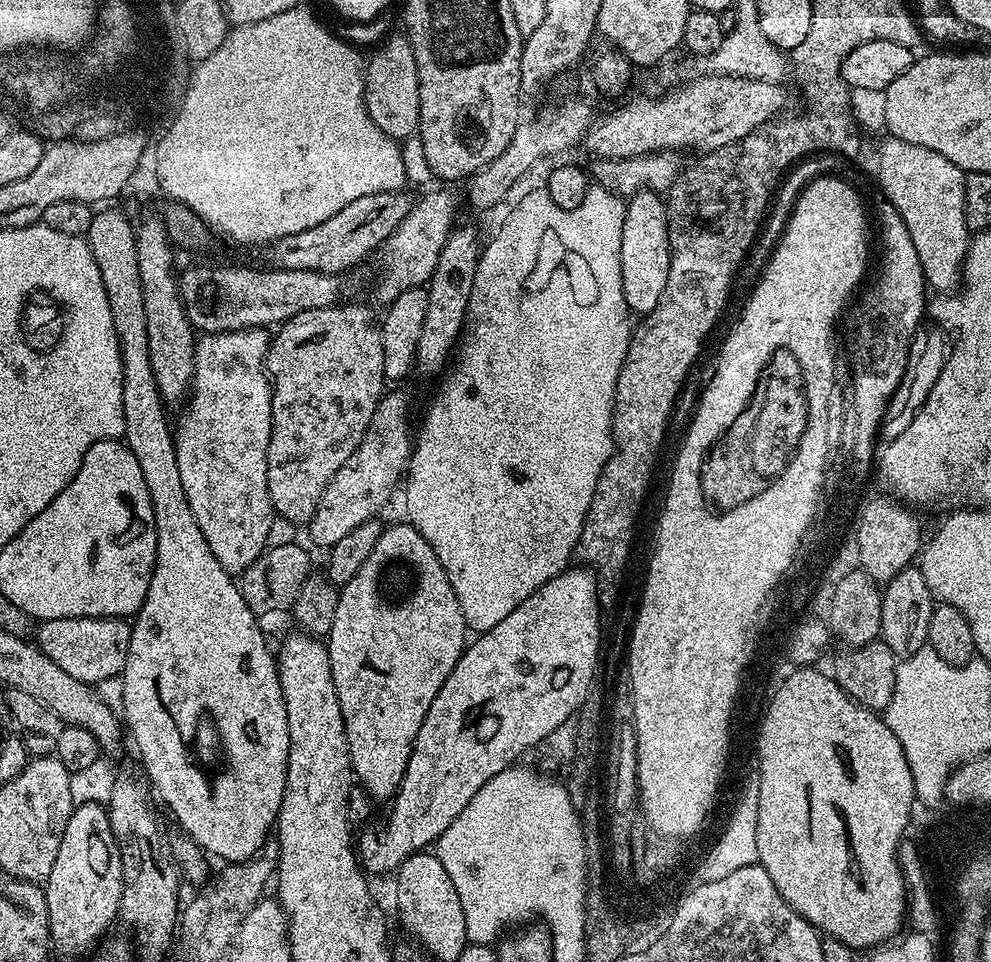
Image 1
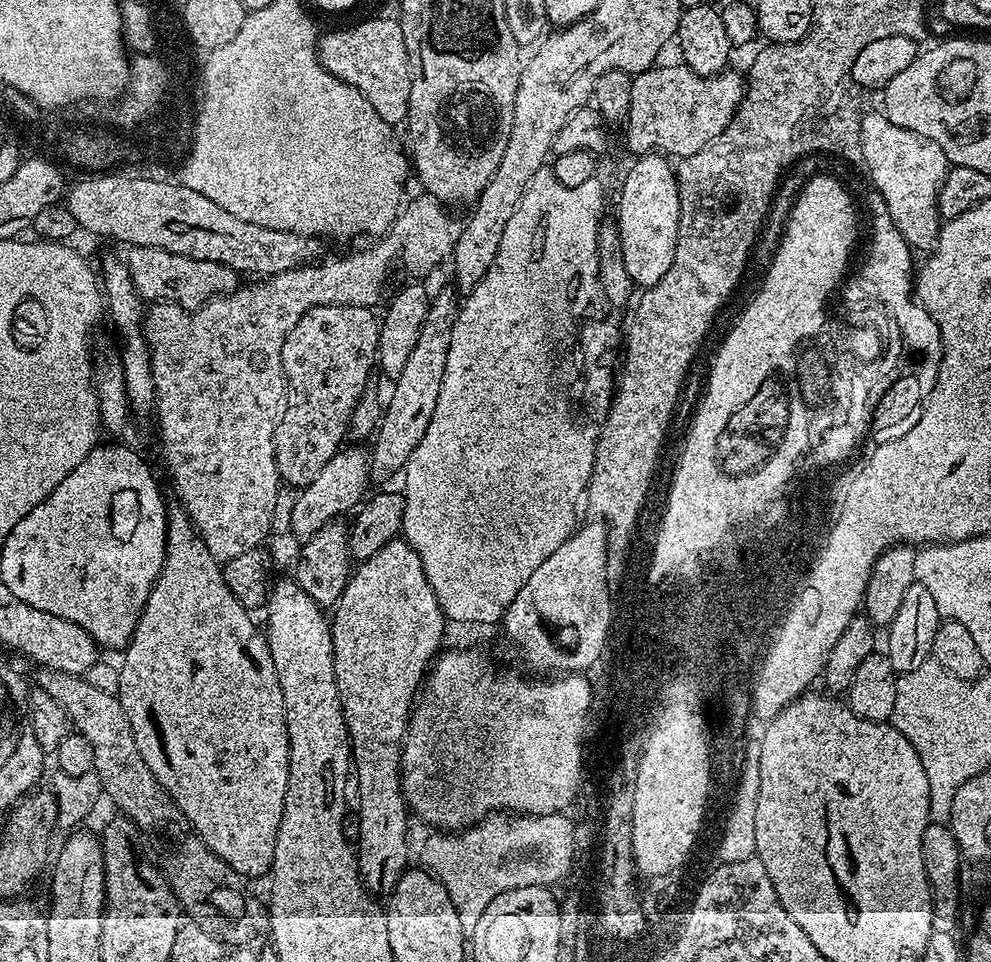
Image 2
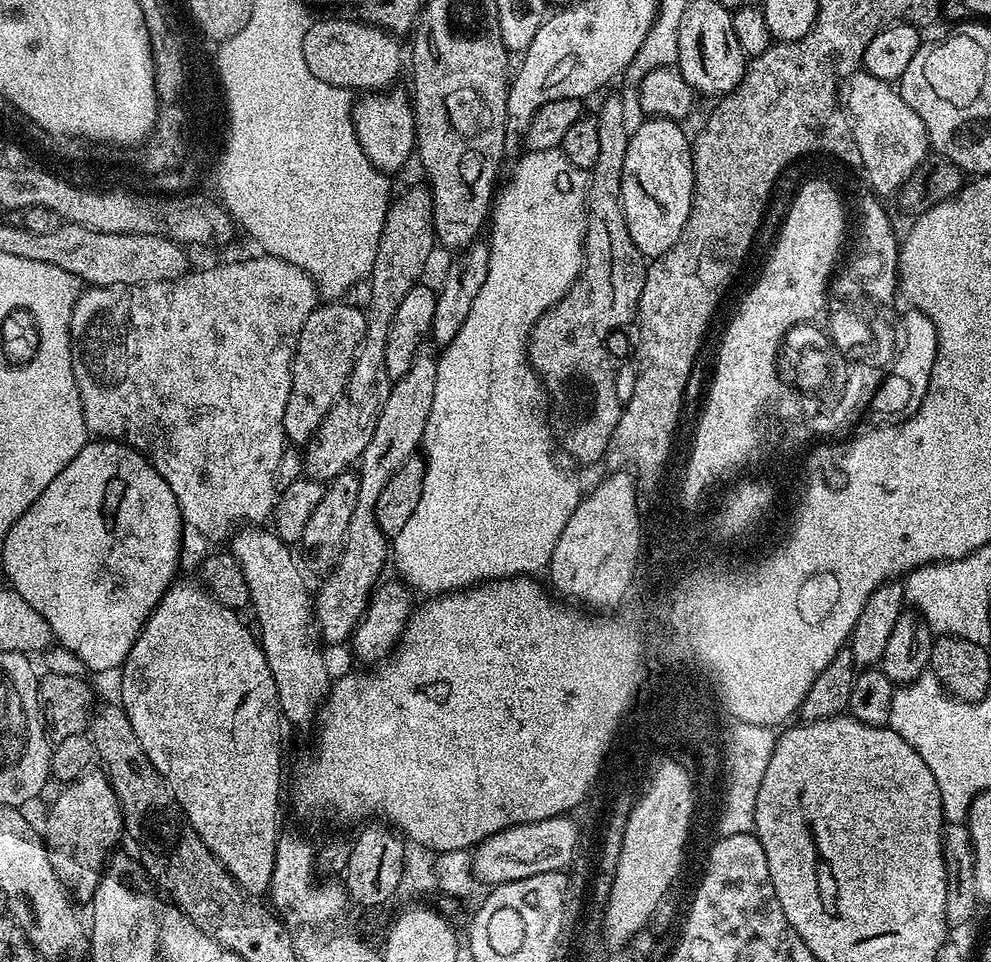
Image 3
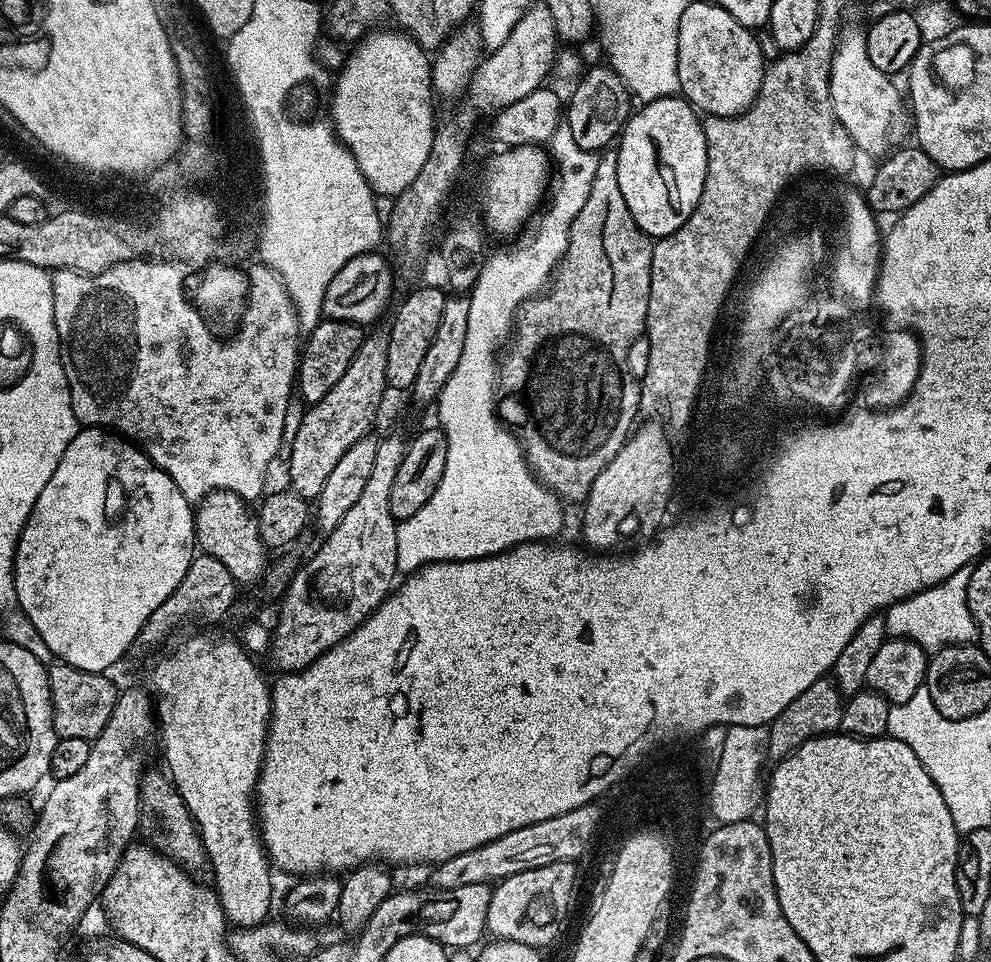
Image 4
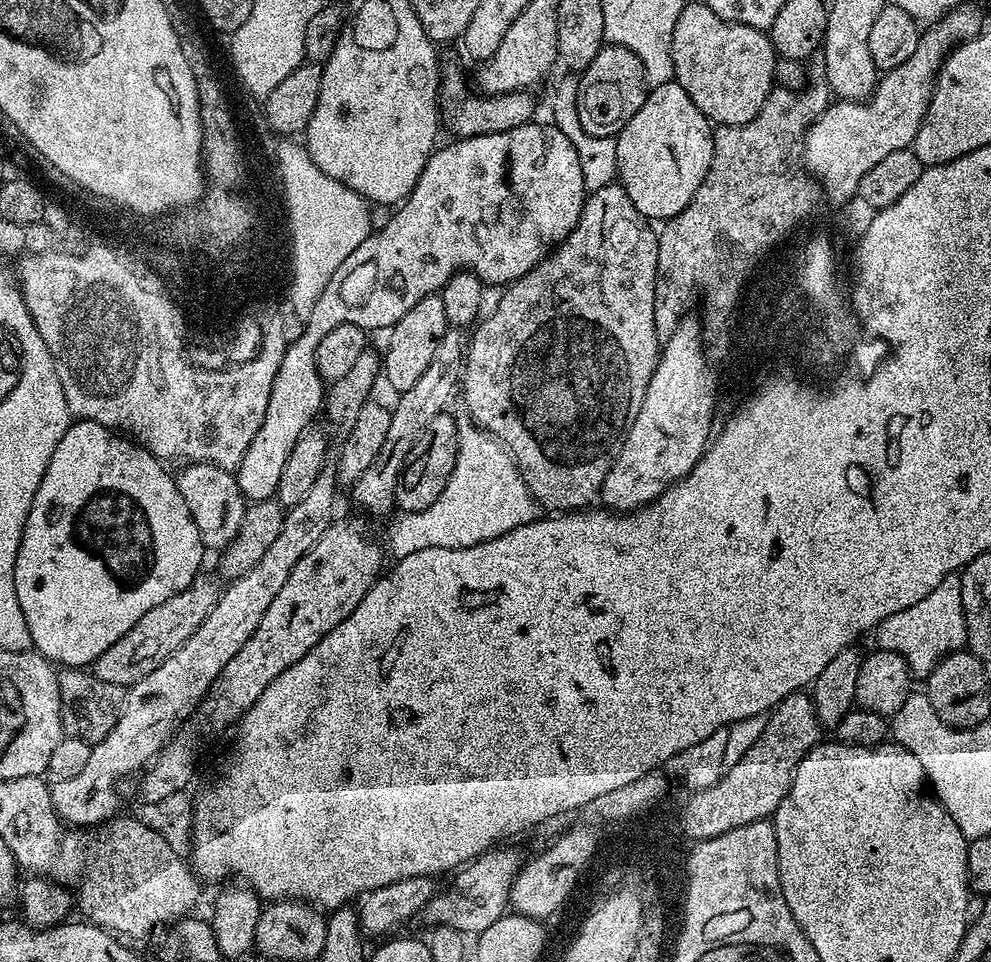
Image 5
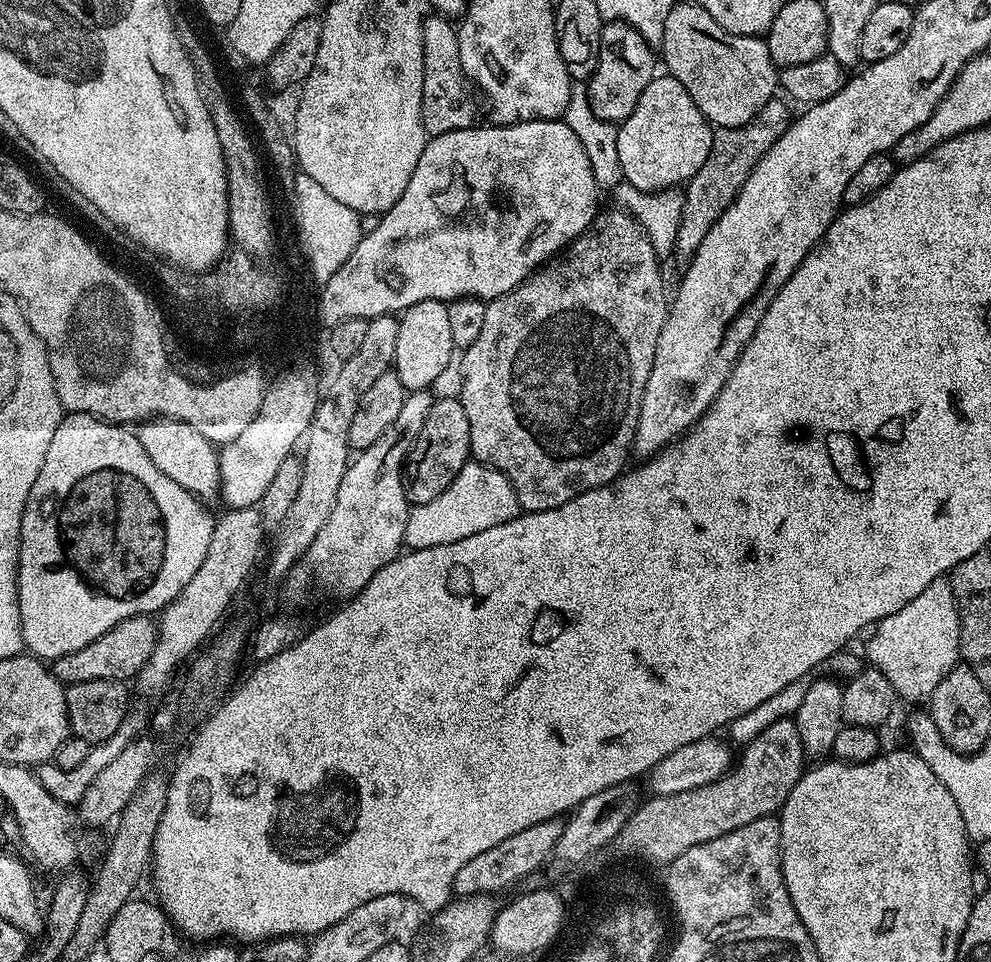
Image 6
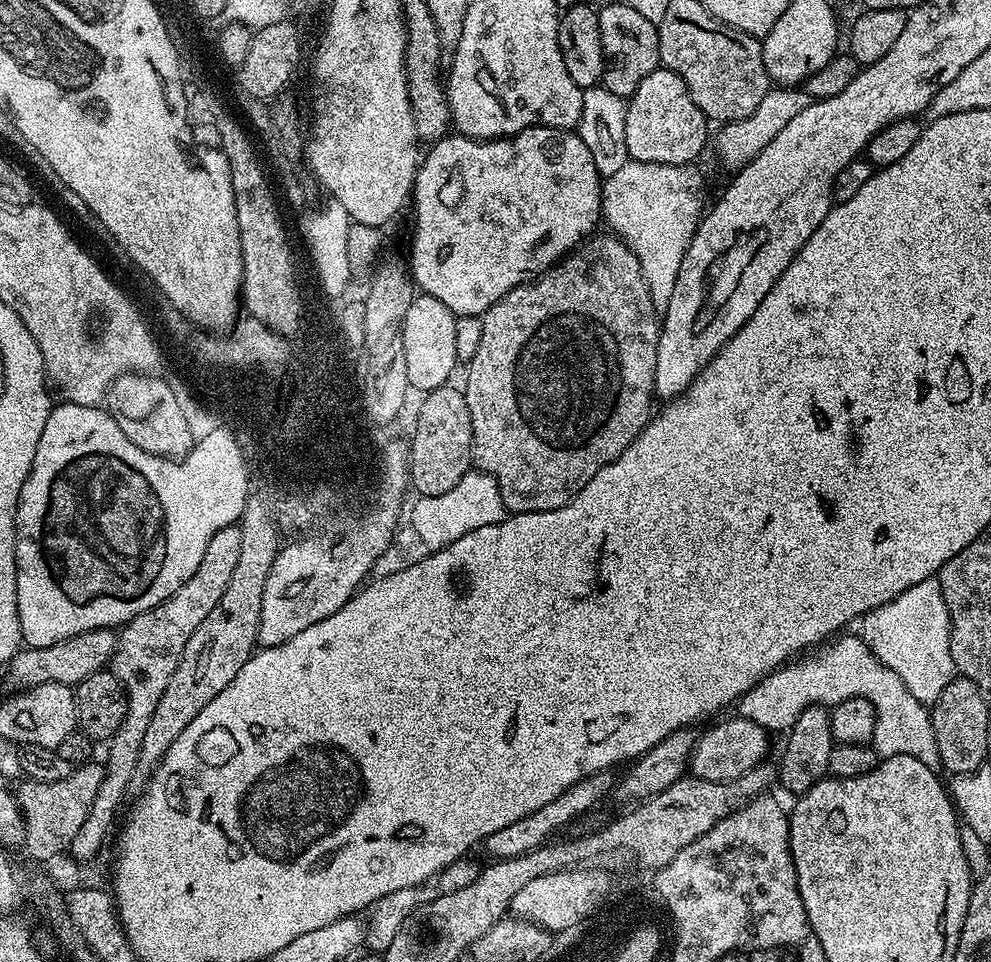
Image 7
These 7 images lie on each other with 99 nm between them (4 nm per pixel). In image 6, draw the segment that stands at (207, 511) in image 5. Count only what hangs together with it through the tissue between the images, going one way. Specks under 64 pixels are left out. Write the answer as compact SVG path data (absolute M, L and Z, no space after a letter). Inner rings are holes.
M153 418L143 421L135 429L135 434L142 442L142 450L146 450L150 462L154 462L154 466L158 466L166 478L178 482L182 490L204 502L221 495L220 453L217 445L202 438L202 434L198 434L189 424L184 424L181 420Z

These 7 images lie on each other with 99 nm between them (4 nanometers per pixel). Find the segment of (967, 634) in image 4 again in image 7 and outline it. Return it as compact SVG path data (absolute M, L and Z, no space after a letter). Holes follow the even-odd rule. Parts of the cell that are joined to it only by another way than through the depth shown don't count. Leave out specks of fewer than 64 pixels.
M939 579L923 580L918 582L918 586L910 586L910 590L904 590L890 602L869 612L863 617L863 624L862 638L868 644L869 650L878 658L878 662L890 666L890 670L894 670L894 674L902 678L906 690L910 690L910 694L914 694L918 702L929 706L935 704L942 690L946 690L946 686L957 675L954 658L950 654L952 623L948 617L946 602L942 598L942 586Z

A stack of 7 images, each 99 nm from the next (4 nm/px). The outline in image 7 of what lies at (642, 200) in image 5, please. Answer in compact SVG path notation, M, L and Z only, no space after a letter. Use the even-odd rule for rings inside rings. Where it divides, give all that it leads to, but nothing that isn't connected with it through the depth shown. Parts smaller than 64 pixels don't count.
M663 66L655 68L642 82L638 82L638 90L634 90L632 96L627 97L625 110L625 148L628 156L638 162L658 162L659 164L690 164L699 161L700 151L709 147L710 121L704 115L704 111L690 98L690 90L686 82L678 74L674 74Z

